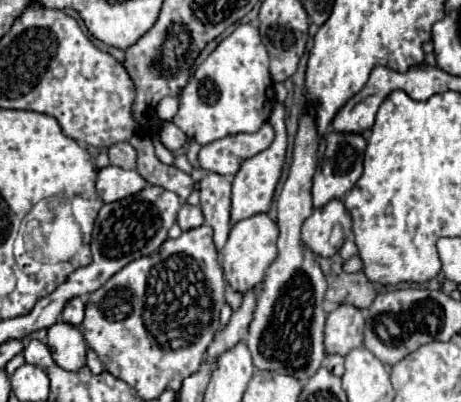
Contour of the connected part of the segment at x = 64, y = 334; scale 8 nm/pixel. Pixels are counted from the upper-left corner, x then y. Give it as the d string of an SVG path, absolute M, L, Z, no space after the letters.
M58 321L48 327L48 349L62 369L76 371L86 365L86 341L76 325Z

